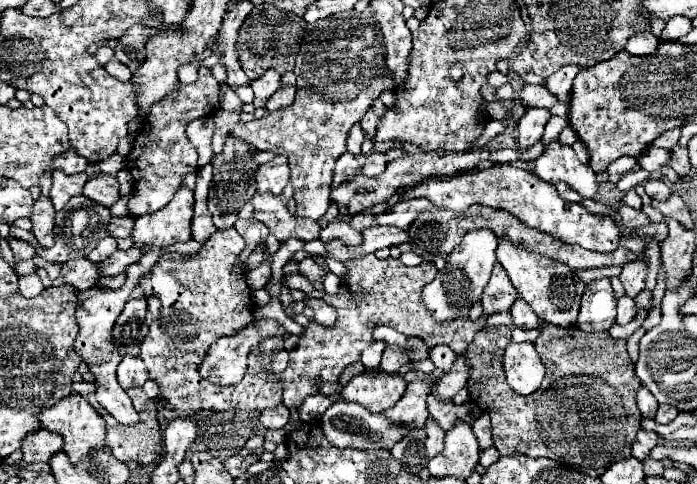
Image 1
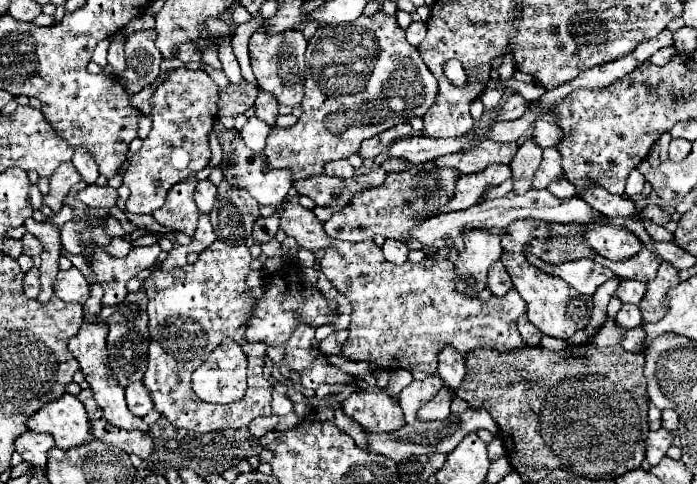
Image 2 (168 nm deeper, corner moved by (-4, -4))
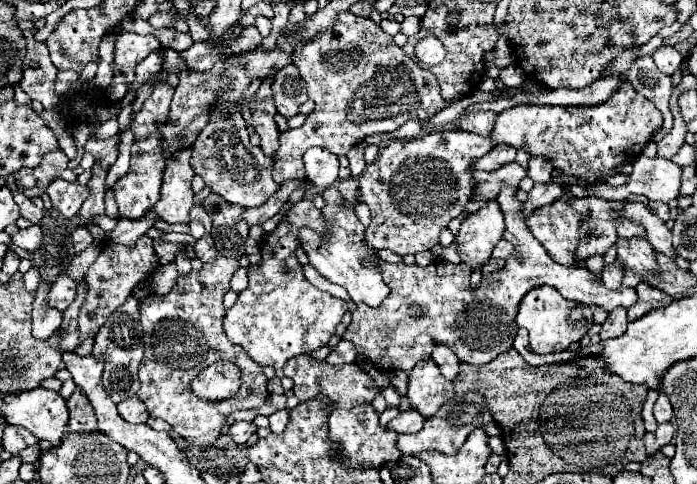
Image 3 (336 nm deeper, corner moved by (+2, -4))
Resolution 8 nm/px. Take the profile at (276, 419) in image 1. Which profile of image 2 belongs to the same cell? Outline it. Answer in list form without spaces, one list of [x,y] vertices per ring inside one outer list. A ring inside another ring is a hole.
[[[267,416],[267,418],[255,418],[251,424],[249,424],[249,430],[255,438],[261,438],[265,436],[269,430],[273,430],[279,422],[279,416]]]

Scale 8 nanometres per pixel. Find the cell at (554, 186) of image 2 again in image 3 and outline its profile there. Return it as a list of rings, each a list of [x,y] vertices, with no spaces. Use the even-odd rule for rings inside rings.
[[[531,156],[527,170],[529,170],[529,178],[533,182],[547,182],[547,180],[551,180],[553,164],[549,164],[549,160],[545,160],[545,156]]]

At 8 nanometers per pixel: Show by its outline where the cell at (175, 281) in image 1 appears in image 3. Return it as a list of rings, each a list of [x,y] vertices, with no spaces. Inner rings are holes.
[[[217,256],[215,262],[205,264],[201,270],[193,270],[189,276],[179,276],[167,296],[145,298],[139,306],[141,326],[145,332],[145,356],[139,368],[141,388],[137,398],[147,406],[149,416],[165,420],[173,428],[175,436],[193,444],[211,444],[219,438],[219,432],[231,412],[259,408],[269,396],[263,368],[255,364],[245,350],[233,344],[223,330],[223,296],[229,290],[229,282],[237,268],[239,262],[235,258]],[[217,360],[229,360],[239,366],[241,386],[231,398],[199,400],[191,392],[191,378],[197,376],[201,368],[207,368]]]

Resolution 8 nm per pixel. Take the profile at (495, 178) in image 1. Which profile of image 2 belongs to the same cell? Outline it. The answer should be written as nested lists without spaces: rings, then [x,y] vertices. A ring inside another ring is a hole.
[[[605,224],[585,226],[583,242],[591,246],[599,256],[609,260],[627,260],[641,250],[641,242],[635,234],[627,232],[625,228]]]

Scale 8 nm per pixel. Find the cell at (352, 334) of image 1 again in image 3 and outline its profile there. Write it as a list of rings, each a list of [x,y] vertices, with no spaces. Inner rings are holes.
[[[505,186],[497,196],[501,210],[505,214],[505,238],[513,246],[513,254],[507,258],[505,268],[483,278],[477,288],[471,286],[471,268],[467,264],[451,264],[447,260],[433,260],[427,266],[407,266],[407,264],[381,264],[381,274],[391,294],[383,300],[379,308],[369,308],[359,304],[353,312],[353,322],[347,326],[343,340],[355,344],[359,354],[365,354],[377,368],[385,372],[403,370],[409,374],[417,362],[431,358],[433,346],[445,344],[453,348],[461,342],[461,362],[483,366],[495,360],[501,352],[513,346],[517,324],[515,316],[523,296],[537,286],[553,286],[565,298],[585,304],[599,306],[611,312],[617,306],[629,308],[637,302],[637,292],[633,288],[621,286],[609,290],[601,284],[601,278],[587,268],[567,268],[557,264],[539,240],[535,240],[521,218],[521,202],[515,198],[517,188]]]

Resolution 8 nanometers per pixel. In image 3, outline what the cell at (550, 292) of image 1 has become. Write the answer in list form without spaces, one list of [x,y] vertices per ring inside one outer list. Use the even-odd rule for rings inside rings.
[[[541,286],[541,288],[533,288],[521,300],[517,324],[527,328],[531,338],[529,344],[535,354],[551,354],[551,352],[563,352],[565,348],[569,348],[569,344],[579,342],[593,324],[593,312],[587,306],[563,298],[559,290],[555,290],[553,286]]]

